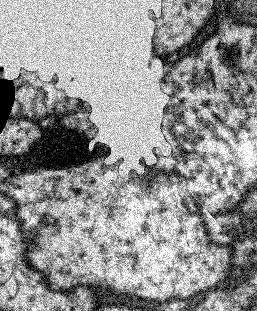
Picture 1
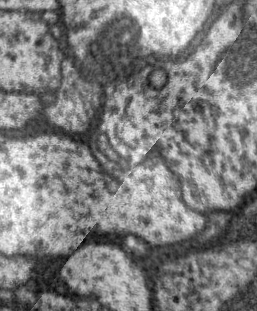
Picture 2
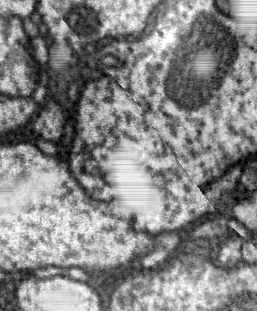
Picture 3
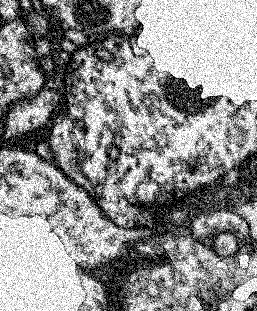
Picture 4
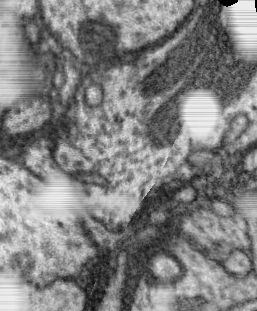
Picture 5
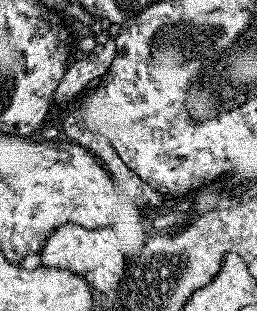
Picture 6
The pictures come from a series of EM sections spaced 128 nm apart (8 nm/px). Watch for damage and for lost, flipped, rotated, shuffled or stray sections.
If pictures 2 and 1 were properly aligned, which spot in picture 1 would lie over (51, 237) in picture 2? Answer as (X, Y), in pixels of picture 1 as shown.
(79, 270)

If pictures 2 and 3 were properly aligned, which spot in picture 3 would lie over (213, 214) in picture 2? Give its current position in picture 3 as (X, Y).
(174, 234)

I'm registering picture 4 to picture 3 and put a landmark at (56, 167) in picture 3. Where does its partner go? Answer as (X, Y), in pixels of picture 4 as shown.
(67, 173)

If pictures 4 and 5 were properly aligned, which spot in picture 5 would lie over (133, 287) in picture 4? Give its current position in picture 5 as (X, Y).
(131, 263)

